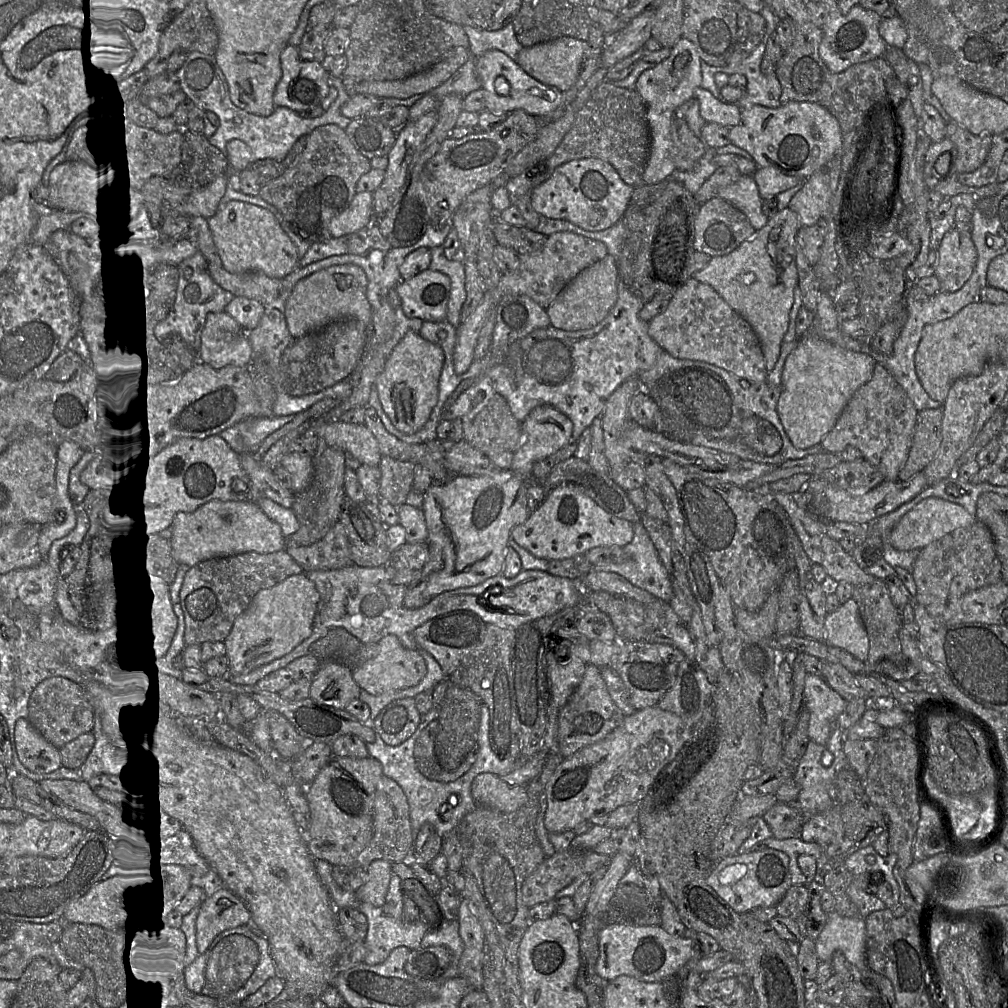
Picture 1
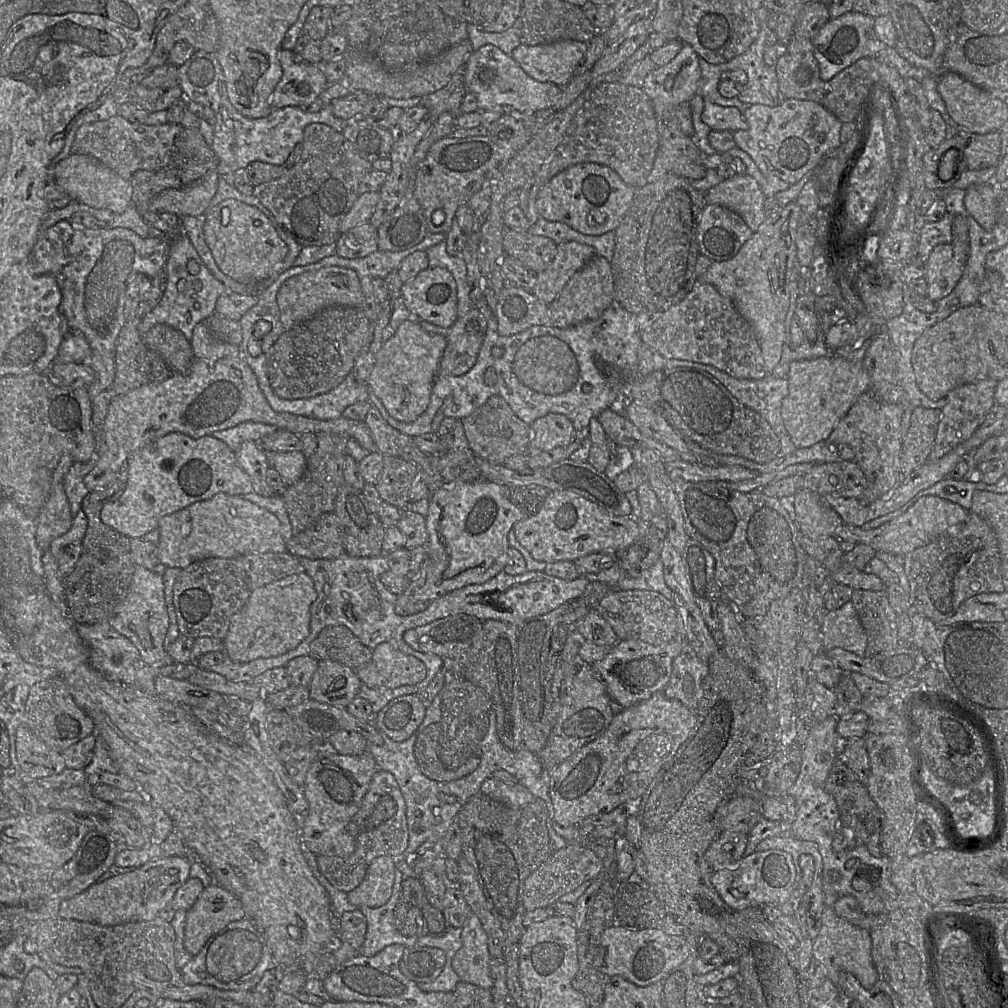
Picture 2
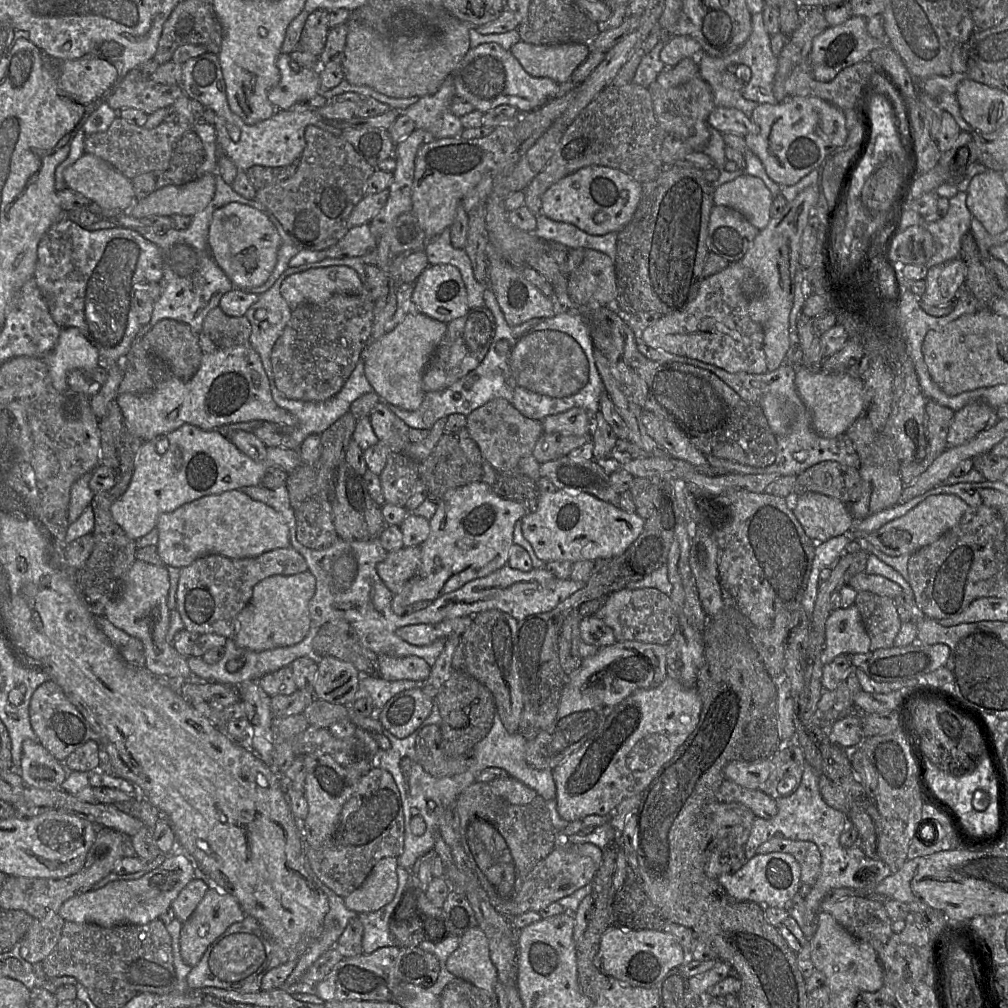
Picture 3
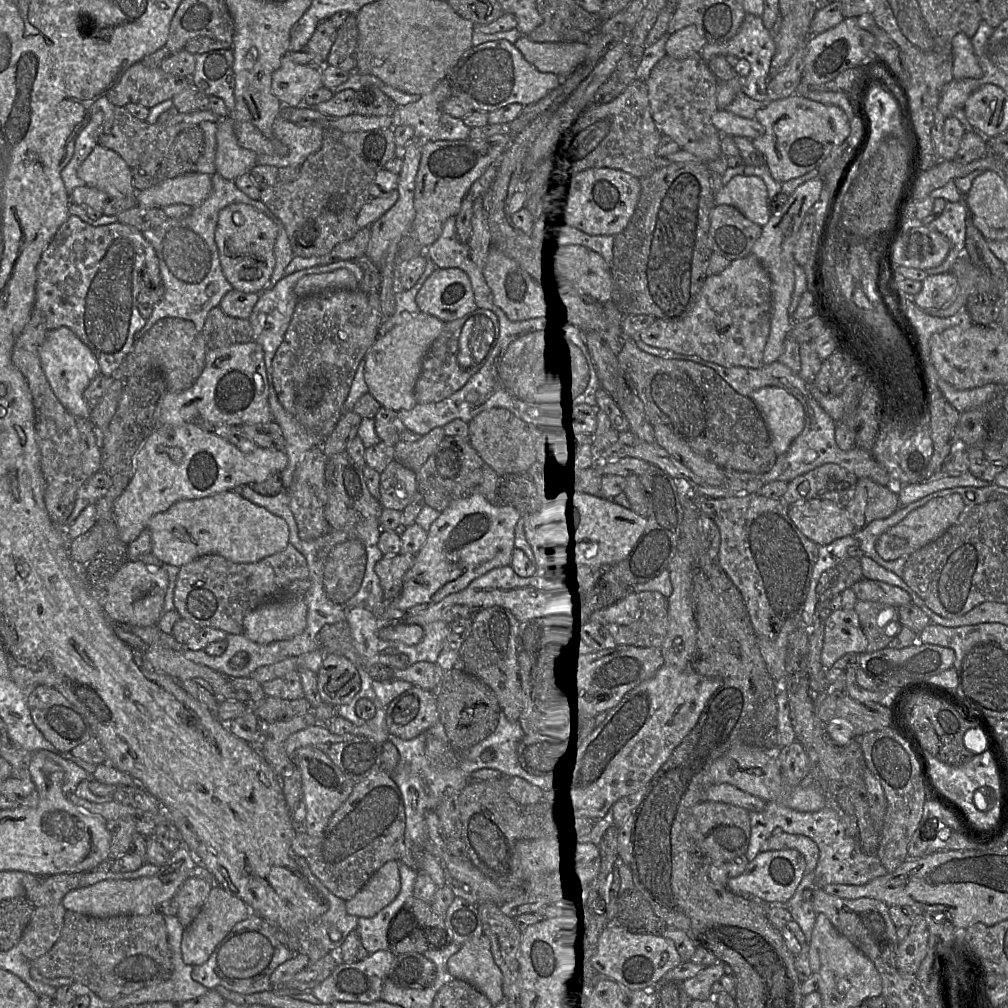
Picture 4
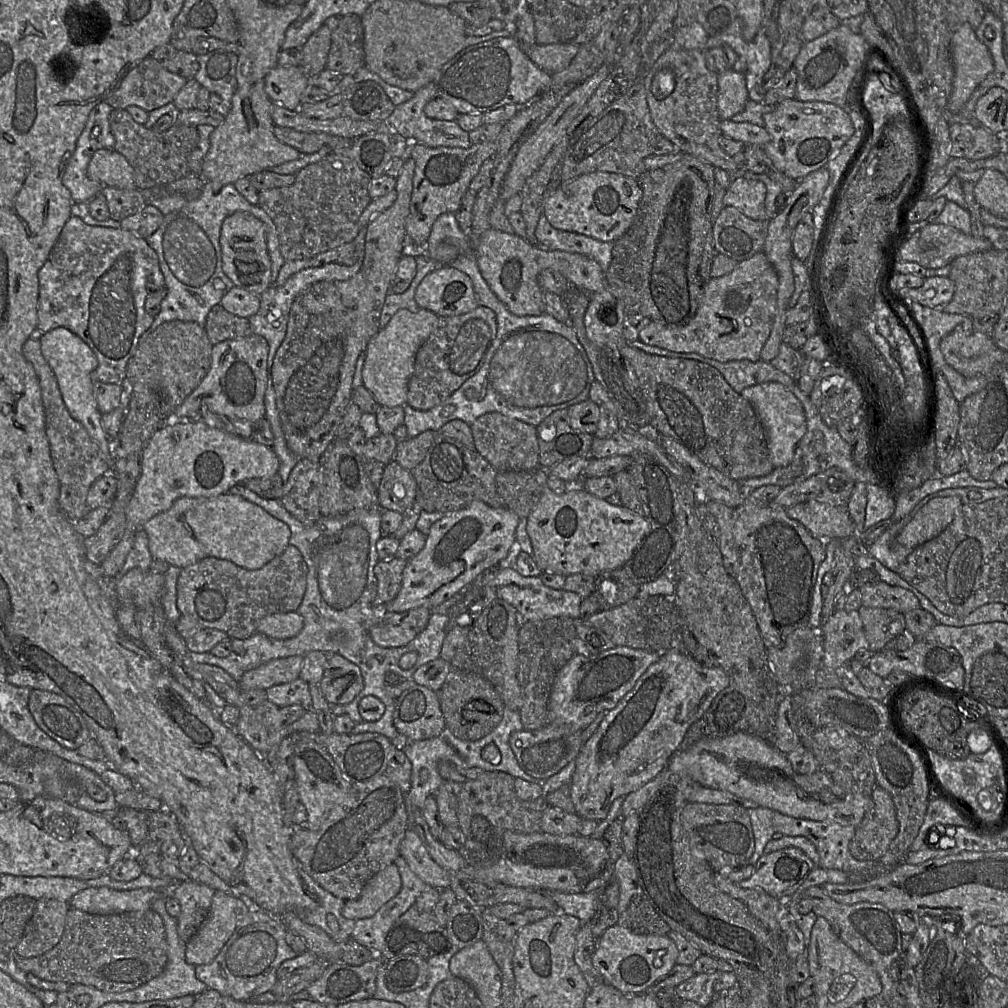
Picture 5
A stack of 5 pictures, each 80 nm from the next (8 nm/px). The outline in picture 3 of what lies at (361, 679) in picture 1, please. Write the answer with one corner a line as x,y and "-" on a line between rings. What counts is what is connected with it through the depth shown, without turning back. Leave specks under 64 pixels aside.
378,655
379,677
386,681
412,680
424,682
431,673
428,663
417,656

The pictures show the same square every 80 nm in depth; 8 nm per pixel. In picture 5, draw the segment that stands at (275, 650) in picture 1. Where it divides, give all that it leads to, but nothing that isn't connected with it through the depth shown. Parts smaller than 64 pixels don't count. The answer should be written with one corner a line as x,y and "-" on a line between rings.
297,611
276,613
261,618
257,632
274,639
288,639
296,636
303,626
304,620

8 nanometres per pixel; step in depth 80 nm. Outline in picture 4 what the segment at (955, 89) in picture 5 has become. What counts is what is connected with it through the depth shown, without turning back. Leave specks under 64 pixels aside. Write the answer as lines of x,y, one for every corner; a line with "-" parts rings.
958,33
953,37
952,56
954,79
982,77
983,72
974,53
971,38
964,33

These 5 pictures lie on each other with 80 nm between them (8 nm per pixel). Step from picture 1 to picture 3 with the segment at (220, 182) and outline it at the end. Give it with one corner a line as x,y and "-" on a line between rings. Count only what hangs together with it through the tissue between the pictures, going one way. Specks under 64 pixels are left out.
204,174
181,186
168,185
135,200
128,213
135,218
184,215
193,217
213,199
216,174

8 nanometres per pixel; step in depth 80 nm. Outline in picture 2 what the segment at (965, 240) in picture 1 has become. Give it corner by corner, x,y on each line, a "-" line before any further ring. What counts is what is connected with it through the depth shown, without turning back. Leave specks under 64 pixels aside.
951,242
936,245
926,261
927,296
938,301
948,296
963,276
968,260
966,245

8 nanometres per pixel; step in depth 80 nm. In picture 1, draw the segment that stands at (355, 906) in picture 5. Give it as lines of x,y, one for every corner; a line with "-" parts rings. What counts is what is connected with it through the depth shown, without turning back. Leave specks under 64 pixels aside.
377,859
370,864
366,882
355,891
360,902
368,902
376,907
386,902
392,872
392,863
388,860

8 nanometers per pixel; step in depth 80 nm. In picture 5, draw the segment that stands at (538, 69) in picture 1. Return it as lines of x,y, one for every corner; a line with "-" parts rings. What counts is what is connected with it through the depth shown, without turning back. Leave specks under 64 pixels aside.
574,43
521,45
534,64
551,74
566,68
576,56
579,46

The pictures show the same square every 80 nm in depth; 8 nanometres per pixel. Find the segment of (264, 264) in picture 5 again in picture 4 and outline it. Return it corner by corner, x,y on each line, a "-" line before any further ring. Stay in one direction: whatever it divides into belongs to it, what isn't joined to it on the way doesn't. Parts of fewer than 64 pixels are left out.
234,203
219,212
215,242
223,274
233,289
245,293
261,293
265,290
275,267
277,236
277,225
253,206

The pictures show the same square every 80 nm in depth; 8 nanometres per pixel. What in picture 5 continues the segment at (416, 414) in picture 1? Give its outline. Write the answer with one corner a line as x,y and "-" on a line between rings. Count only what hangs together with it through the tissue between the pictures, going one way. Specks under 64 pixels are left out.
421,308
418,312
400,310
368,343
363,382
381,406
404,407
407,404
409,381
414,371
416,355
436,329
439,318
427,309

